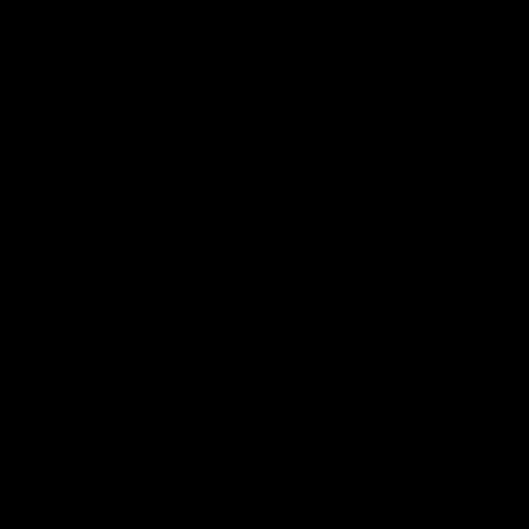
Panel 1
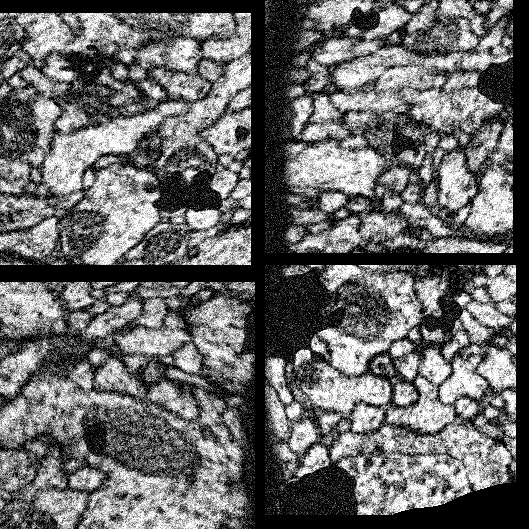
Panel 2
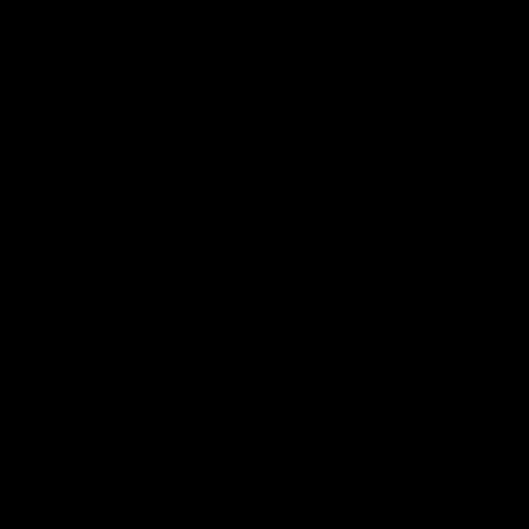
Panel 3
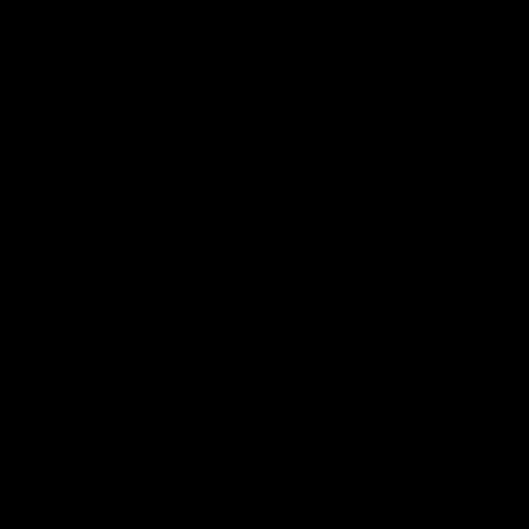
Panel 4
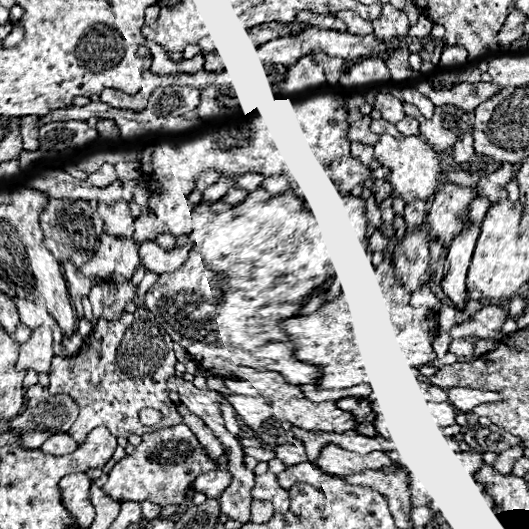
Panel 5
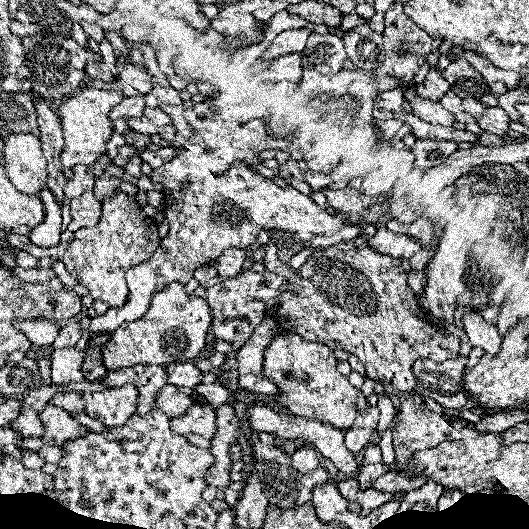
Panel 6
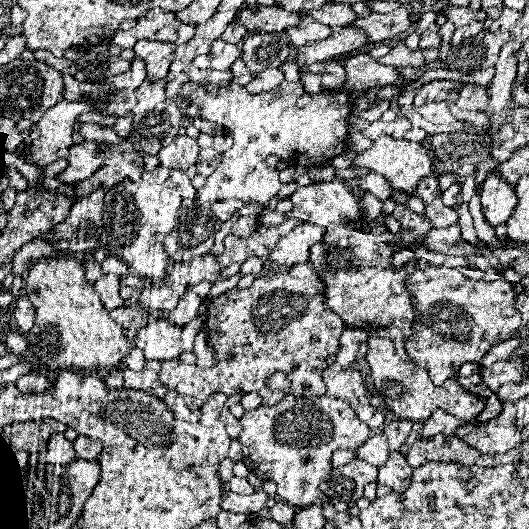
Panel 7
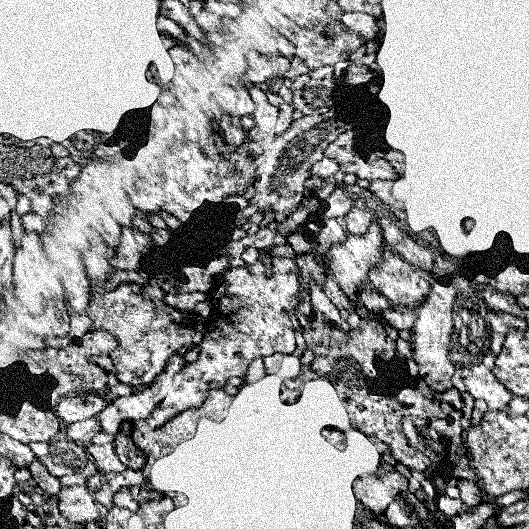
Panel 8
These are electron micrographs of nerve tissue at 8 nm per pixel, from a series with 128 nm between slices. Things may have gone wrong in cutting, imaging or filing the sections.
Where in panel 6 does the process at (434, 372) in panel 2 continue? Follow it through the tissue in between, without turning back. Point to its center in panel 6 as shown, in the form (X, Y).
(66, 364)

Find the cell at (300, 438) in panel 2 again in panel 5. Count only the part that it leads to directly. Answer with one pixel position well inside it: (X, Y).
(211, 484)

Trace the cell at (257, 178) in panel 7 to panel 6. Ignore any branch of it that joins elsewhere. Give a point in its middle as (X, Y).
(254, 112)

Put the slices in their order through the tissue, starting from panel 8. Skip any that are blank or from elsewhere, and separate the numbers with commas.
8, 6, 5, 7, 2

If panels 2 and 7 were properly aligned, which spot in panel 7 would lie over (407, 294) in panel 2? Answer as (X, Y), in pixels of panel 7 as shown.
(496, 306)

